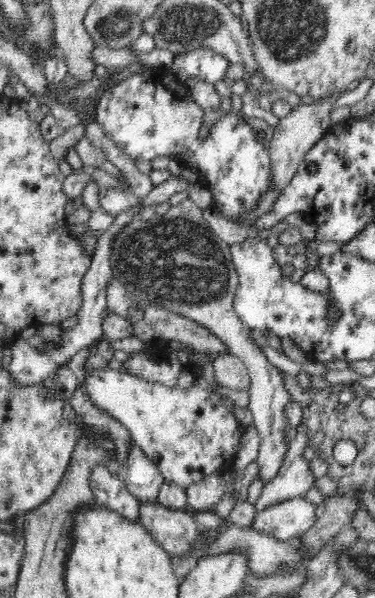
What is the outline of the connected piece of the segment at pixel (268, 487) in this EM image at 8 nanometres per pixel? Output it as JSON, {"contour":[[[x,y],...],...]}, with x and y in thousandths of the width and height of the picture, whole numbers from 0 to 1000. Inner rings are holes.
{"contour":[[[800,706],[789,716],[787,734],[771,744],[757,764],[757,774],[736,798],[707,809],[680,841],[685,855],[787,831],[808,831],[840,813],[845,798],[827,789],[824,773],[805,763],[816,747],[821,747],[821,719]]]}

